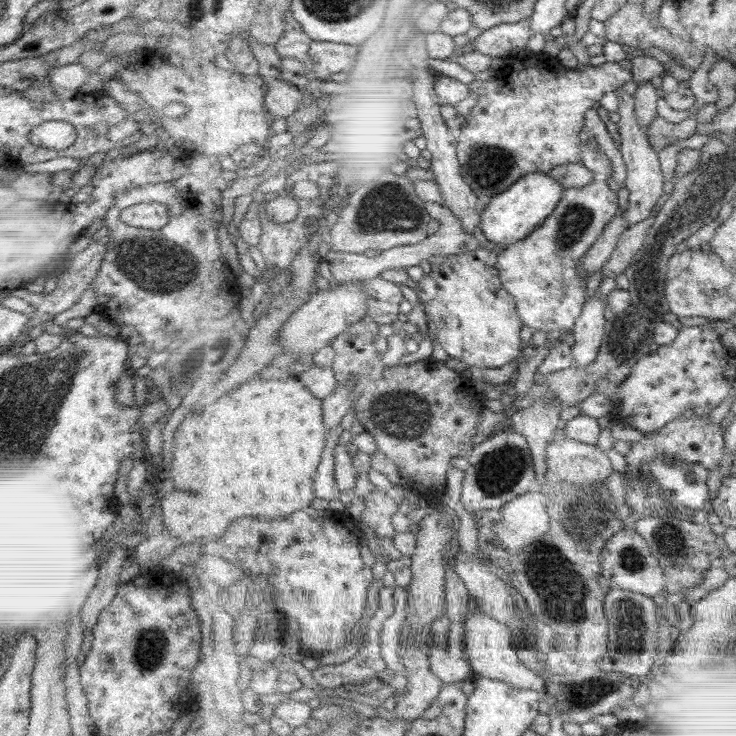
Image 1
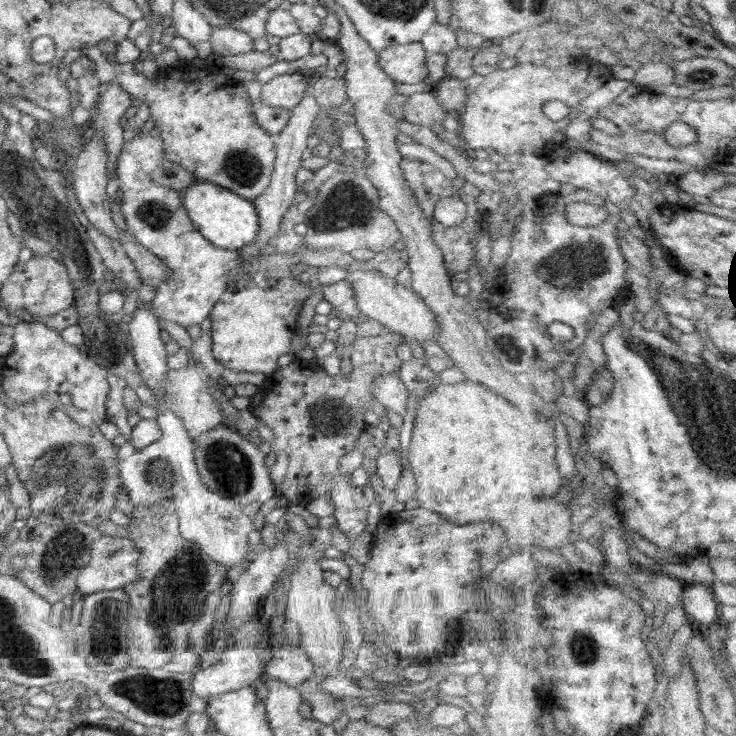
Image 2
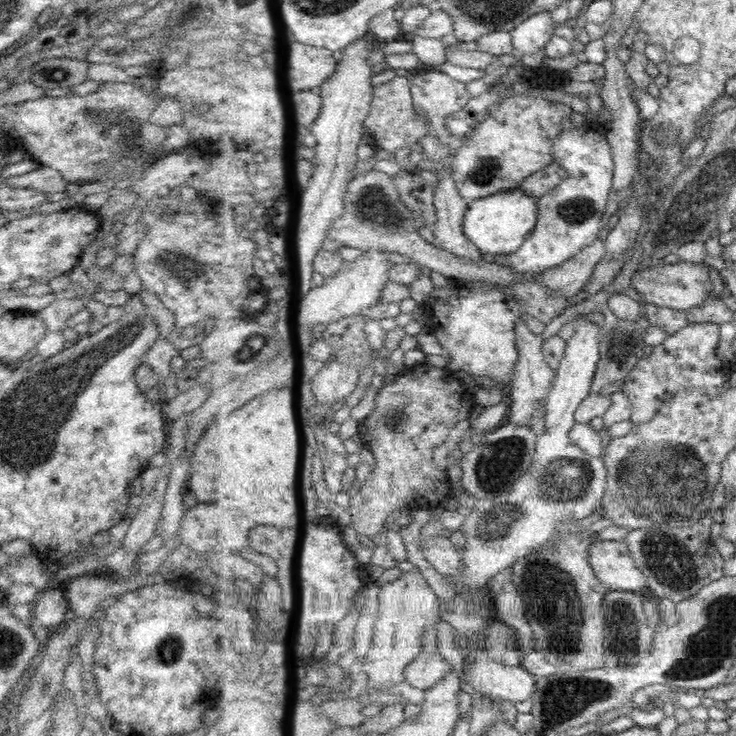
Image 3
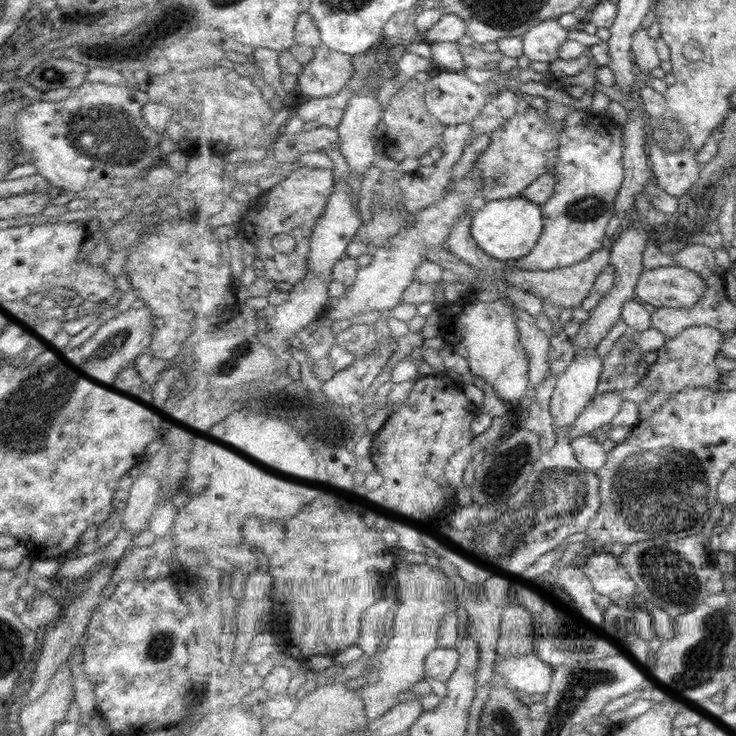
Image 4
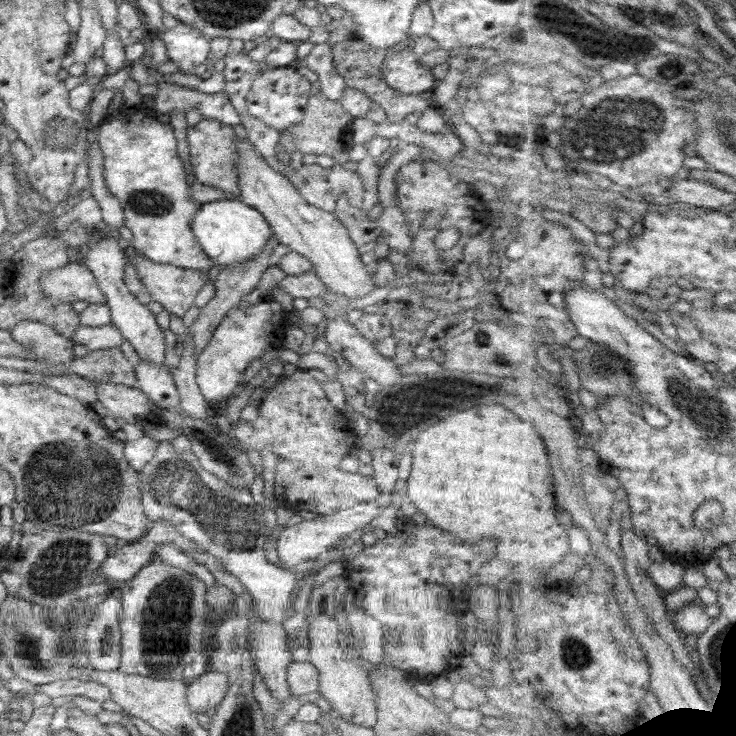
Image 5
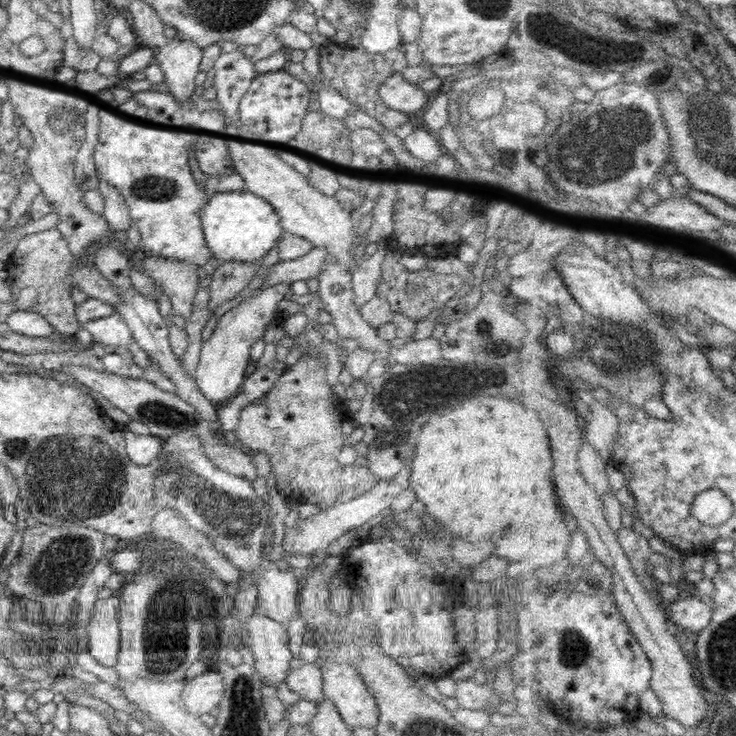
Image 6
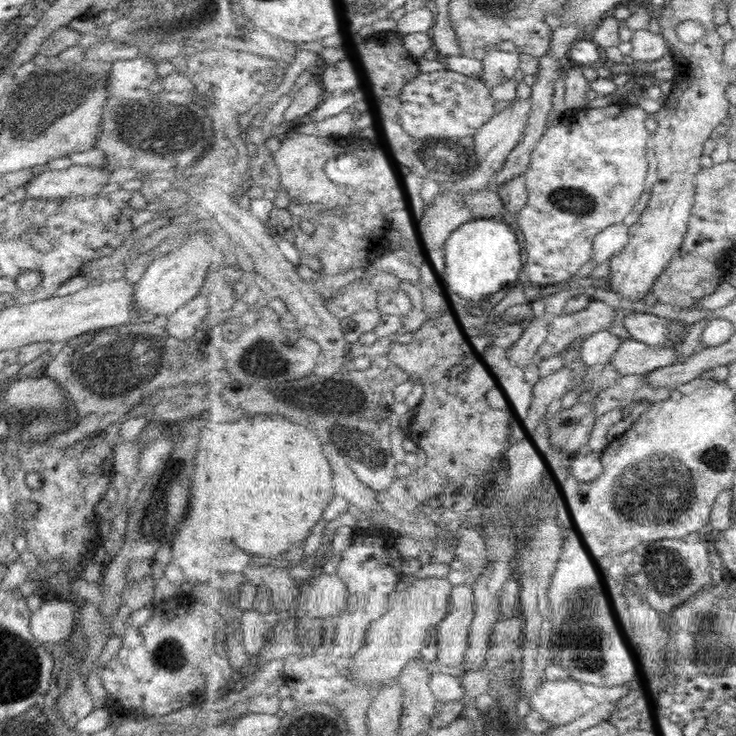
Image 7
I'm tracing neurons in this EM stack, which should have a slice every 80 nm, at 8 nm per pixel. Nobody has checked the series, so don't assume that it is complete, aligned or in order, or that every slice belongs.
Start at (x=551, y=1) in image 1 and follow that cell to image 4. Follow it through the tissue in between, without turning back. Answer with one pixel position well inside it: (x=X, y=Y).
(x=543, y=45)

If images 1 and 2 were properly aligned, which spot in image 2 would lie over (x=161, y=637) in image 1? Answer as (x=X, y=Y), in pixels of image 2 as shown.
(x=574, y=637)

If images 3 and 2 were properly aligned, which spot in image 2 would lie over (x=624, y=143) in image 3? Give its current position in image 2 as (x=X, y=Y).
(x=104, y=143)

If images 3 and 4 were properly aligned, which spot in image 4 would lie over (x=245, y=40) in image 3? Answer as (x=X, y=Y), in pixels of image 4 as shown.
(x=220, y=46)

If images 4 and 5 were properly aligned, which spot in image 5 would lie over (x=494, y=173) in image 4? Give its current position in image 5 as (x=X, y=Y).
(x=240, y=171)

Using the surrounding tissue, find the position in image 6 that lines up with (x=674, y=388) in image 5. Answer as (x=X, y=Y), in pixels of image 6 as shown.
(x=678, y=375)

